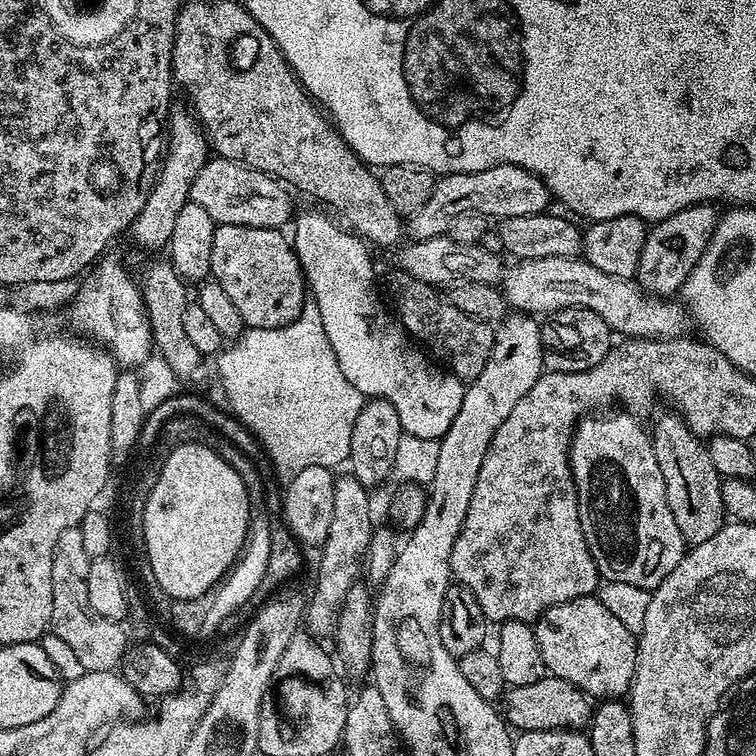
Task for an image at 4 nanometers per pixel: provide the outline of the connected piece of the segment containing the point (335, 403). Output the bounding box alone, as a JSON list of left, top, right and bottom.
[214,299,366,482]

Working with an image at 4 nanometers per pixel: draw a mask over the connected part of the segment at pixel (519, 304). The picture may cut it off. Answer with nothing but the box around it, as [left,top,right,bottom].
[502,255,690,340]

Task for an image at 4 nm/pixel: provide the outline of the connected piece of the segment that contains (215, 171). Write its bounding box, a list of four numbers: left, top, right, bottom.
[191,158,294,229]

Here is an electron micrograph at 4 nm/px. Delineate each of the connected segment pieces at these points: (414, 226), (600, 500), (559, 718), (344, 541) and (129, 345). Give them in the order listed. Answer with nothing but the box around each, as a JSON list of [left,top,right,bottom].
[[410,164,554,240],[572,410,686,589],[502,674,594,733],[306,475,374,637],[67,258,154,370]]

